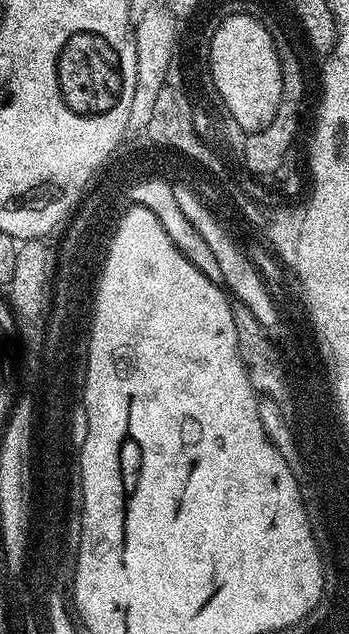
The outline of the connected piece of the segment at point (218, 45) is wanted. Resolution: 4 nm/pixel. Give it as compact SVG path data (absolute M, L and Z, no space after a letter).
M253 16L231 19L217 33L213 45L213 60L209 64L214 90L235 118L244 133L258 132L267 127L279 110L279 102L286 95L281 77L279 45L261 21Z

